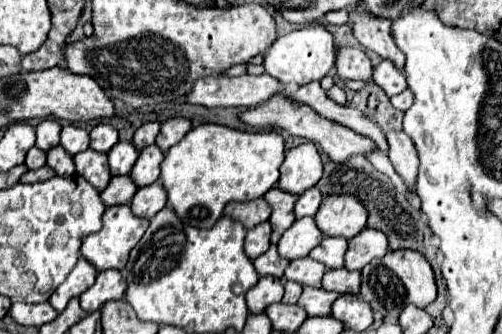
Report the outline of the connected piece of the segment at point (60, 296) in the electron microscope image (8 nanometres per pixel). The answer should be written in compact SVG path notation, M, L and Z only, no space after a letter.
M79 258L79 262L77 262L75 268L69 272L69 276L65 278L65 282L61 282L61 286L57 286L57 290L51 294L49 304L51 304L57 312L61 312L73 296L79 296L79 294L83 294L87 288L93 286L95 276L97 276L95 266L89 264L87 260Z

